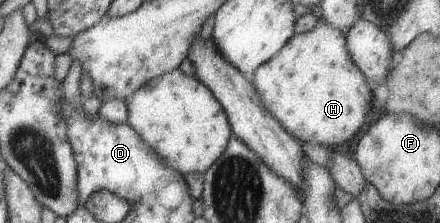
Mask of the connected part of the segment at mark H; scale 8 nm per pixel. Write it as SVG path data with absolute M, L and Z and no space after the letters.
M319 22L310 32L294 33L294 36L290 37L290 40L280 48L280 50L269 58L264 64L261 64L256 68L251 80L256 94L258 94L258 100L262 101L264 110L282 126L282 128L291 134L297 141L304 142L304 144L310 144L310 146L325 146L337 149L342 142L350 140L362 124L368 120L370 115L370 106L372 106L373 93L371 92L372 86L366 80L366 77L358 70L358 67L352 62L348 51L346 50L345 35L340 32L340 29L330 26L328 23Z

